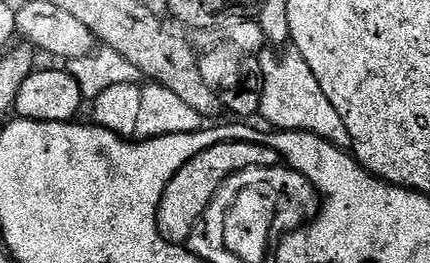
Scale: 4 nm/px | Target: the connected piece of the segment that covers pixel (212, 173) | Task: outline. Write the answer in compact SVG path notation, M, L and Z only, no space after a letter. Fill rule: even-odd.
M242 140L218 143L201 151L185 163L165 187L160 206L157 207L158 233L170 245L181 247L189 243L192 230L209 213L216 194L229 176L246 168L279 167L281 162L279 152L271 147L256 146L255 143L244 143Z

